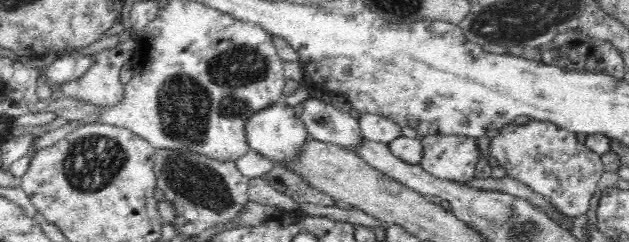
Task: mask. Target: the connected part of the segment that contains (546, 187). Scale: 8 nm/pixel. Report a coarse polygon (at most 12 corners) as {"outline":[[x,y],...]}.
{"outline":[[551,122],[507,124],[488,153],[564,215],[588,211],[601,155]]}

